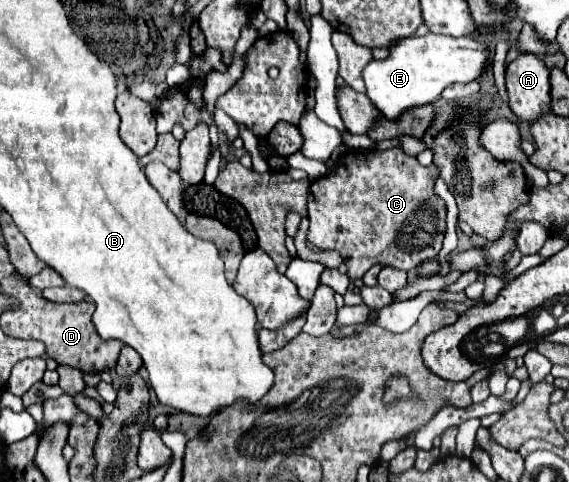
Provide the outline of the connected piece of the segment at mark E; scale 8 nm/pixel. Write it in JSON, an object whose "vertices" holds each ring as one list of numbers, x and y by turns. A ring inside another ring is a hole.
{"vertices":[[427,33,423,37,405,37,397,45,389,47,389,57,385,61,371,61,365,71,365,87,371,103,387,117,397,119,405,109,415,105,433,103,445,87,453,83,471,83,477,81,491,61,491,49,471,37,449,37]]}

